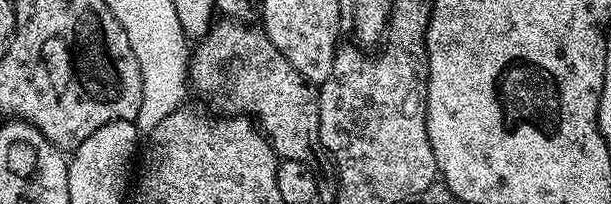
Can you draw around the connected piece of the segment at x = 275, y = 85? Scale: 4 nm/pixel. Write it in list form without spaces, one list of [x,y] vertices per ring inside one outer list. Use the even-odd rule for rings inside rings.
[[[226,16],[220,17],[212,25],[210,32],[198,39],[190,51],[190,85],[193,87],[194,93],[196,90],[199,94],[211,93],[213,97],[220,98],[231,109],[228,111],[242,111],[244,115],[251,116],[256,110],[259,113],[258,125],[271,141],[276,155],[280,159],[301,160],[301,164],[309,164],[315,170],[317,184],[320,188],[326,187],[327,178],[334,179],[337,171],[321,144],[319,99],[316,87],[312,83],[306,82],[297,72],[297,68],[293,68],[293,64],[289,64],[289,60],[285,60],[285,56],[281,56],[281,52],[277,52],[277,48],[273,48],[273,44],[267,39],[266,34],[260,32],[256,27],[255,30],[246,21]]]

